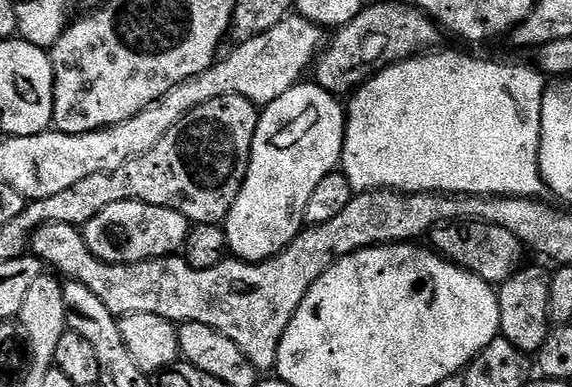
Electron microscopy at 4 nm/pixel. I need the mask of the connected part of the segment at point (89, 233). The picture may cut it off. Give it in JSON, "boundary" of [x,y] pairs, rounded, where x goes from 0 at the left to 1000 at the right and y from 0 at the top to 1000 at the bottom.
{"boundary":[[[250,522],[189,527],[182,548],[161,558],[147,587],[150,628],[184,677],[231,682],[267,667],[309,659],[323,638],[336,576],[301,537],[280,537]]]}

